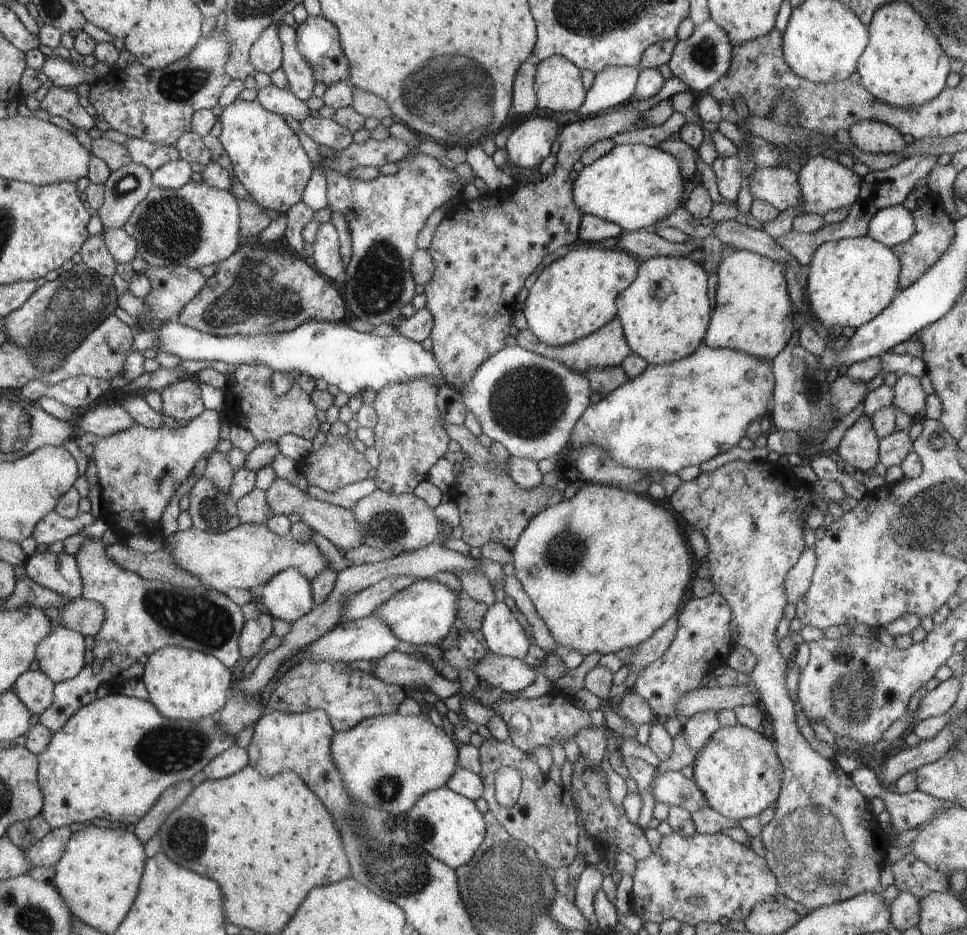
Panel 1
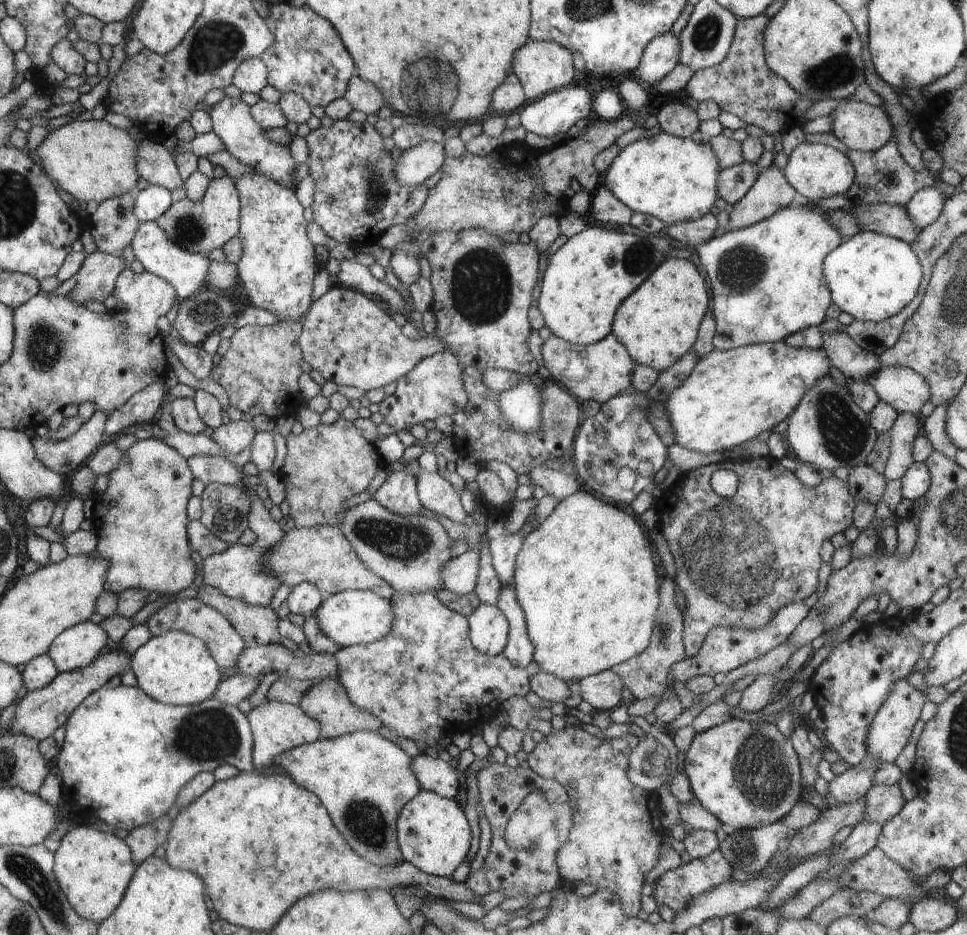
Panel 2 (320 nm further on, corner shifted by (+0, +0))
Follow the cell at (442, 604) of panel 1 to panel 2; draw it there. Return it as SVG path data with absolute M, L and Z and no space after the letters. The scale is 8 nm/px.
M342 591L326 596L313 616L317 618L320 630L341 647L383 639L395 624L394 605L391 600L370 591Z

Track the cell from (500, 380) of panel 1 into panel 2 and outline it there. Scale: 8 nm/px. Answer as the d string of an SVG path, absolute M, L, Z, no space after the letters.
M519 380L518 386L498 395L504 416L513 429L523 433L535 433L543 427L542 390L531 382Z

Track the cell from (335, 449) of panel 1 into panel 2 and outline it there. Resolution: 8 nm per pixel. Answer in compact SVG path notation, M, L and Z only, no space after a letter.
M341 418L331 424L320 424L311 429L295 429L294 431L290 431L287 434L285 441L287 444L287 455L281 468L280 476L286 487L287 495L285 500L287 500L290 505L289 514L292 516L292 520L294 520L295 526L299 529L307 529L320 525L338 525L340 527L345 517L345 512L340 512L340 506L342 506L350 496L356 496L356 494L360 494L362 490L366 490L366 488L370 486L370 480L374 478L374 474L376 474L378 468L380 468L380 458L378 458L374 446L372 446L372 443L368 442L365 438L362 438L362 433L356 428L356 425L352 421Z

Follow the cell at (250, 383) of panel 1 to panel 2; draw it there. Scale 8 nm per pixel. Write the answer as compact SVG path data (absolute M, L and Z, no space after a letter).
M278 321L272 325L245 325L239 328L234 336L229 338L230 346L226 354L221 356L219 364L213 365L209 377L226 390L232 406L239 408L244 417L266 414L274 420L287 415L293 415L301 404L303 396L298 388L298 378L302 374L300 362L303 352L299 345L302 332L302 322L288 323Z

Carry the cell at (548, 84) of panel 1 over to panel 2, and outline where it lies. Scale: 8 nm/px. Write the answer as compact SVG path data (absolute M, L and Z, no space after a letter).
M529 40L516 52L513 70L523 85L528 102L535 101L555 90L572 86L572 80L576 76L576 68L570 52L564 45L554 41Z

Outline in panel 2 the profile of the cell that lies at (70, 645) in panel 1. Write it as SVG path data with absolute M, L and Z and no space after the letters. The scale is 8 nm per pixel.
M84 621L60 634L47 653L59 673L72 672L94 662L106 642L108 636L98 624Z

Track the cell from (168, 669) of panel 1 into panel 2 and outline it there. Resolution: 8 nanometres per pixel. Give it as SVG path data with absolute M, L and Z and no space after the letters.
M168 631L149 639L137 651L131 654L131 671L135 674L137 686L149 697L153 697L167 705L195 705L214 696L220 682L219 664L214 662L207 643L200 637L182 631Z

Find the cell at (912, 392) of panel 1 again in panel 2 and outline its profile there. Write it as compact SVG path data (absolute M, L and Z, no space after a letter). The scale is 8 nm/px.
M903 411L888 432L891 436L890 454L883 474L888 481L901 479L915 461L913 442L920 430L919 417L910 411Z

